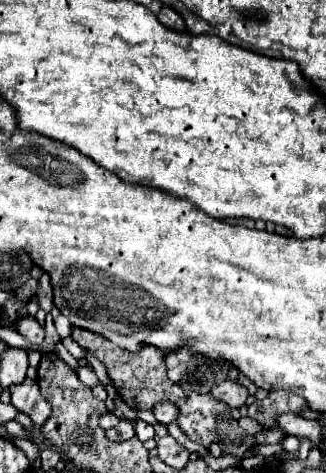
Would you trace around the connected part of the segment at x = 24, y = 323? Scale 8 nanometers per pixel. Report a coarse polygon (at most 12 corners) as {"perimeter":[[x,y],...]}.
{"perimeter":[[34,316],[18,322],[18,332],[32,344],[44,342],[44,328]]}

